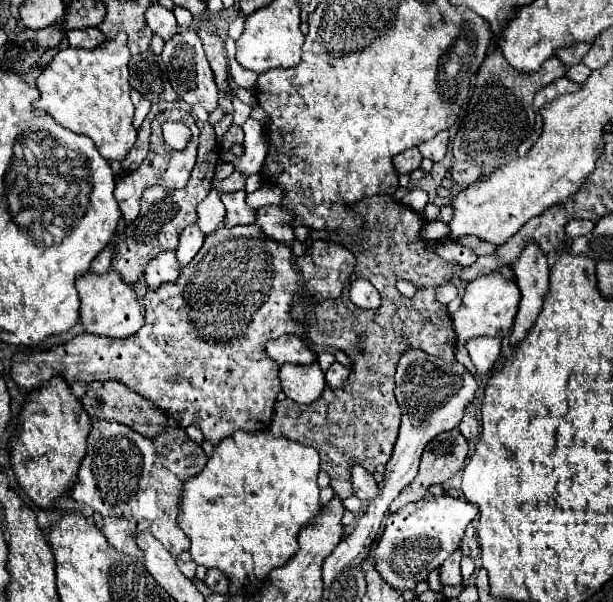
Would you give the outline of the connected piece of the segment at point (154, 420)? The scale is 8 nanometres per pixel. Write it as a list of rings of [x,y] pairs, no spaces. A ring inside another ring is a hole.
[[[119,380],[91,382],[87,386],[87,392],[85,392],[81,402],[83,402],[83,408],[87,410],[89,416],[97,416],[97,418],[103,416],[107,420],[115,420],[119,424],[125,424],[125,426],[133,428],[135,432],[139,432],[145,438],[159,436],[163,432],[163,428],[167,426],[167,416],[163,412],[159,412],[159,408],[155,408],[149,400],[145,400],[143,396],[139,396],[135,390],[127,388]]]

